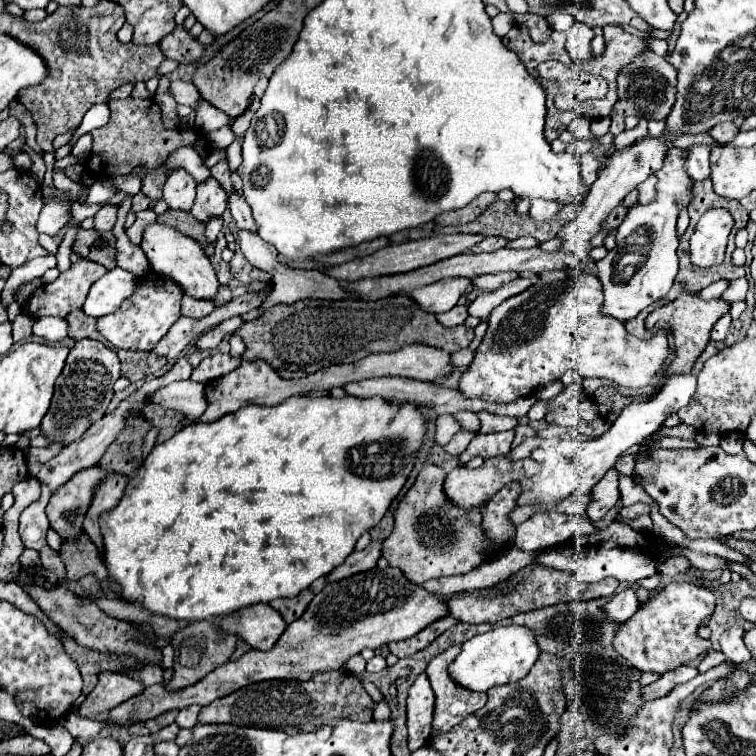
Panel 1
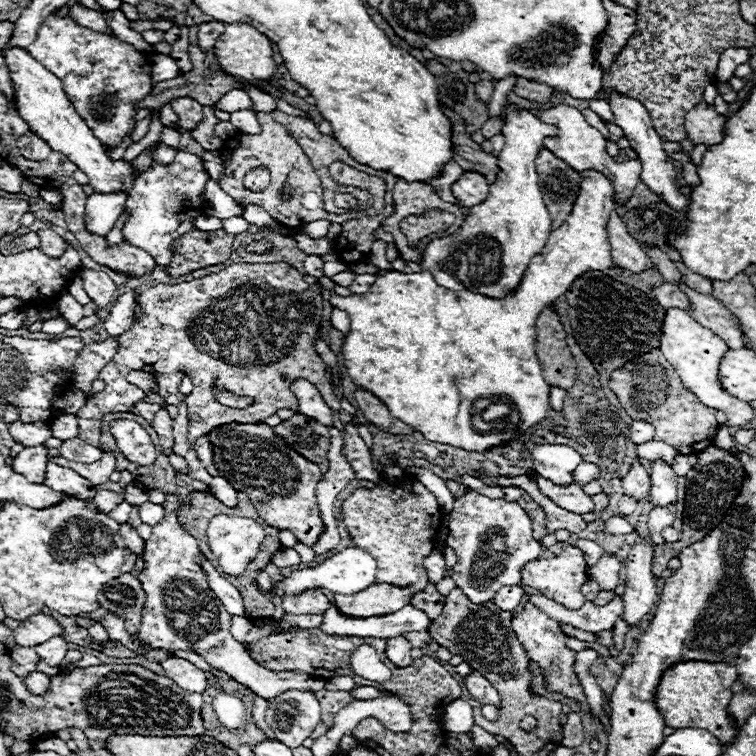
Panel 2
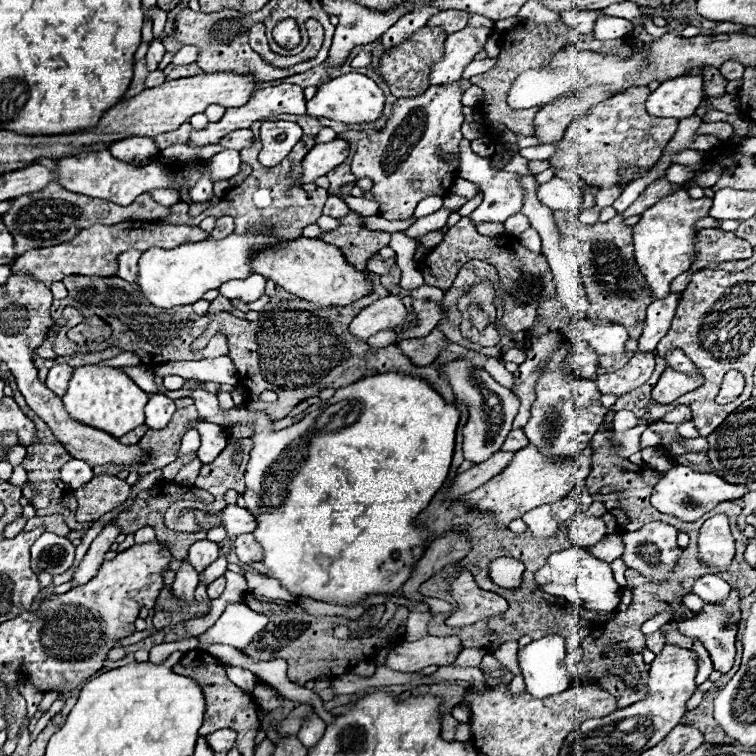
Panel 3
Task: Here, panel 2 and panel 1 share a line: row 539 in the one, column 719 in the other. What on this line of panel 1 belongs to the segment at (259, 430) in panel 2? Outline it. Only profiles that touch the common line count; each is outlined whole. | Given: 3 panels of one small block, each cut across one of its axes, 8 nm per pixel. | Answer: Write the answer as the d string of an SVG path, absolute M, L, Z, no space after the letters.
M682 292L676 300L658 306L652 314L646 318L646 328L656 328L666 324L672 330L674 344L676 344L676 358L668 366L668 376L672 374L688 374L694 368L696 358L702 354L706 344L710 342L710 330L718 322L720 316L730 312L730 302L724 298L714 298L714 300L702 300L698 292Z

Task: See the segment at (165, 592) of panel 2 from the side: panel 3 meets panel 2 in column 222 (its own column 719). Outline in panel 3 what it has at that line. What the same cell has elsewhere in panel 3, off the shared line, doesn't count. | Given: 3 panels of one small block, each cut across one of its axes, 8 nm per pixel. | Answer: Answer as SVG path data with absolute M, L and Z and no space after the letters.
M732 590L730 596L724 600L724 604L714 606L706 604L702 614L696 614L690 620L678 622L678 632L686 636L700 638L704 648L710 652L714 660L714 670L726 674L734 664L734 642L736 642L736 630L740 620L740 608L738 608L738 592Z

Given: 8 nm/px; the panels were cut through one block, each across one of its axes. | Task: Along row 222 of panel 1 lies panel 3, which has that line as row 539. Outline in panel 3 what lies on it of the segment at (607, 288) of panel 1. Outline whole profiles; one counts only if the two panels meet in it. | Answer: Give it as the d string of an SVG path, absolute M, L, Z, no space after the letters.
M650 522L638 530L624 532L622 560L628 568L638 570L654 582L666 580L682 554L676 546L676 536L678 530L664 522Z

